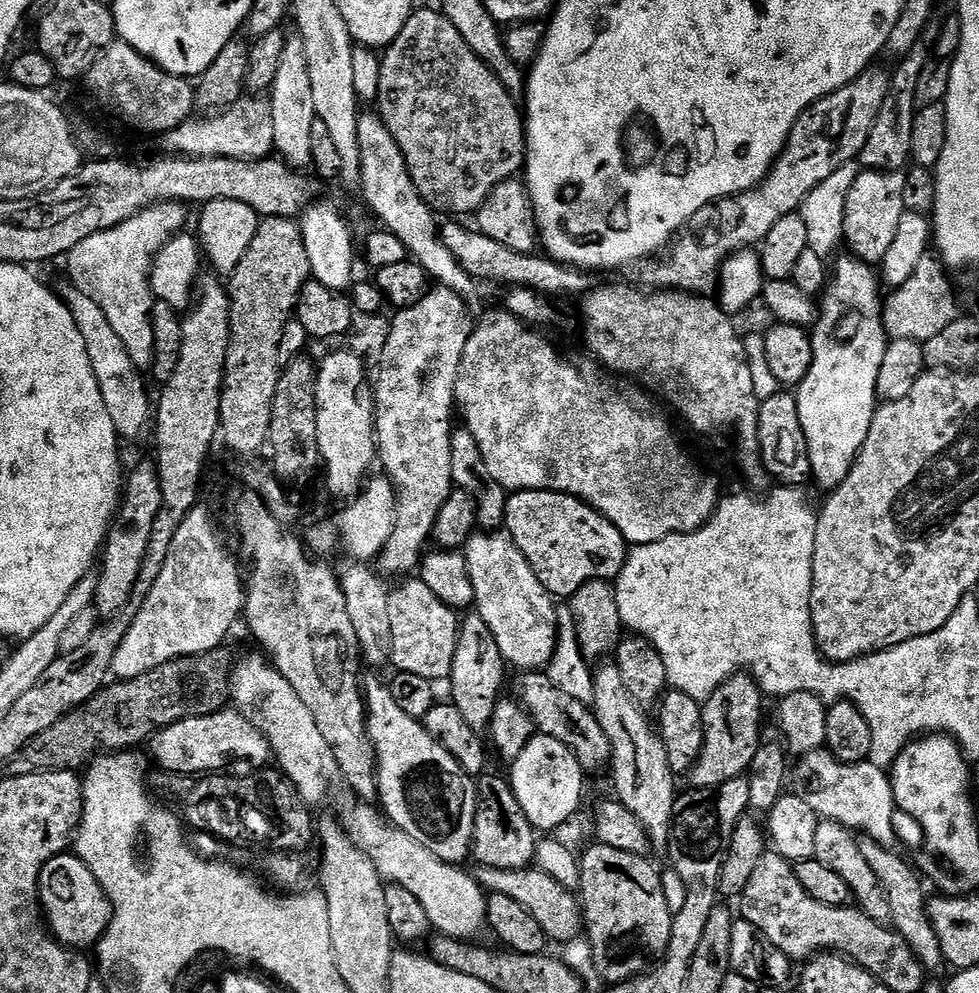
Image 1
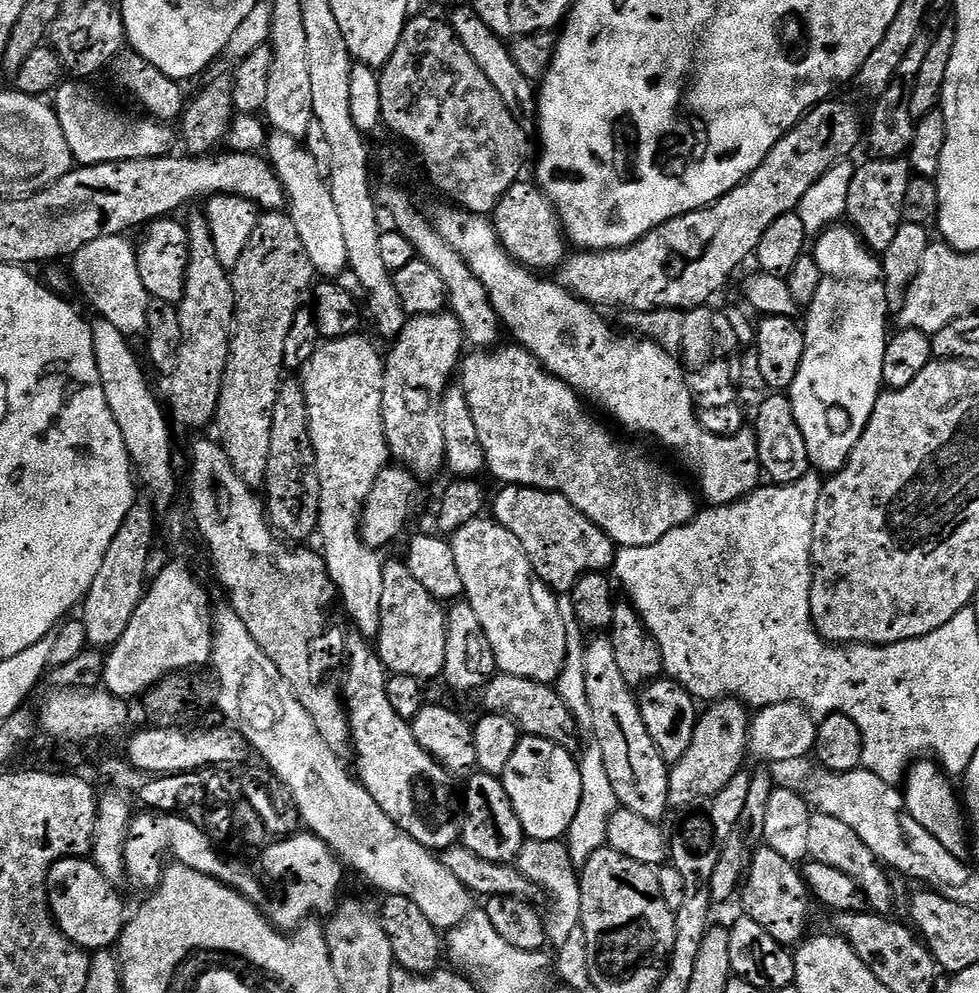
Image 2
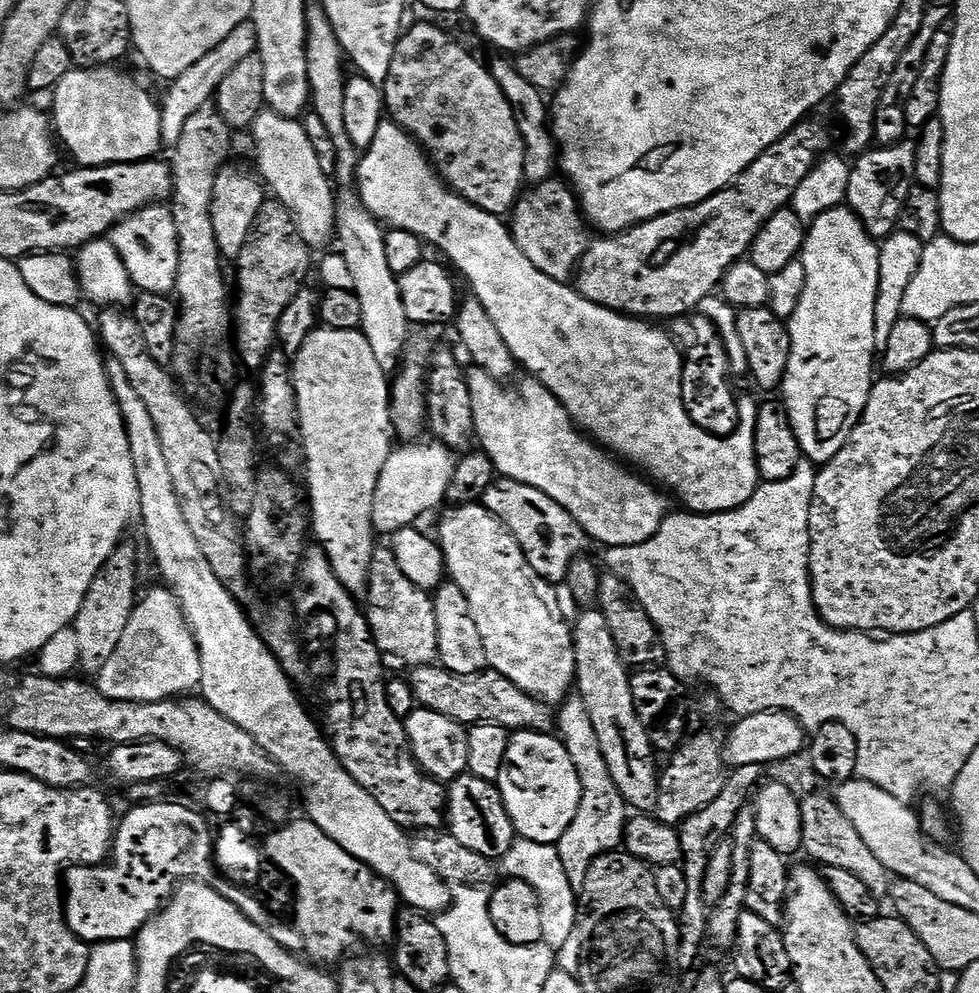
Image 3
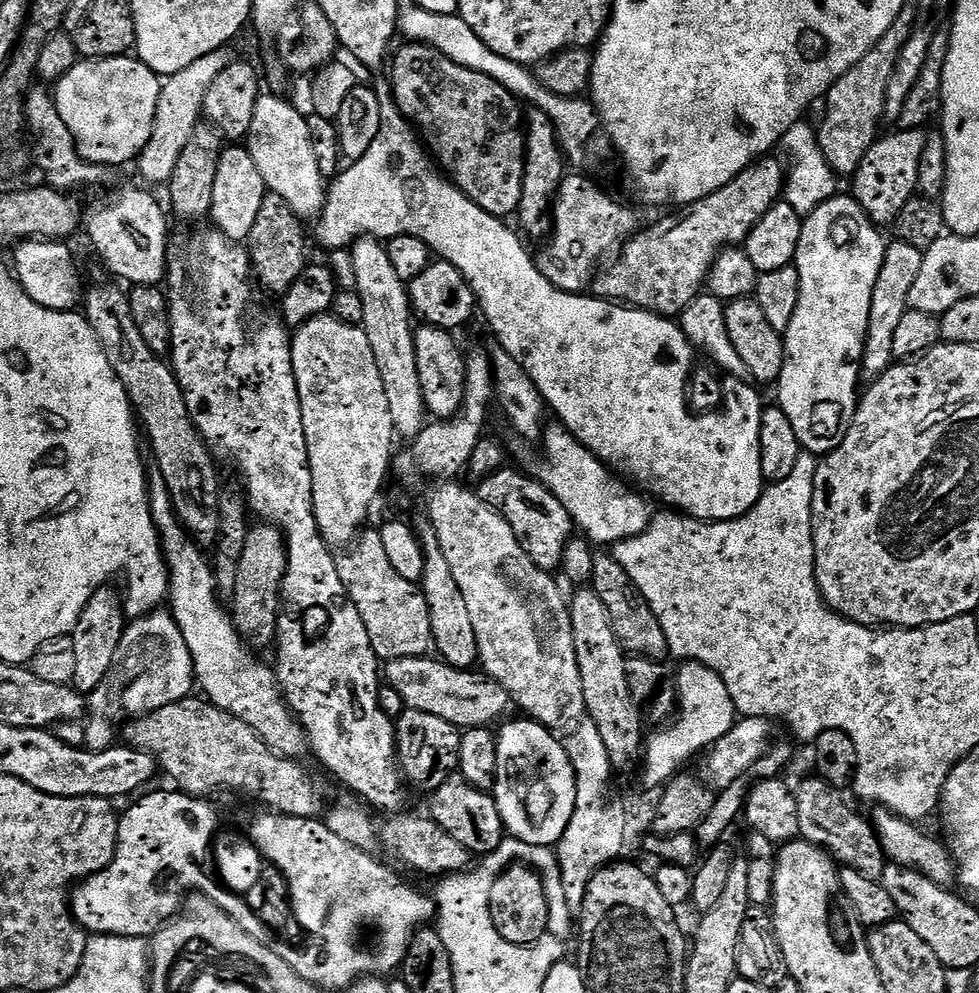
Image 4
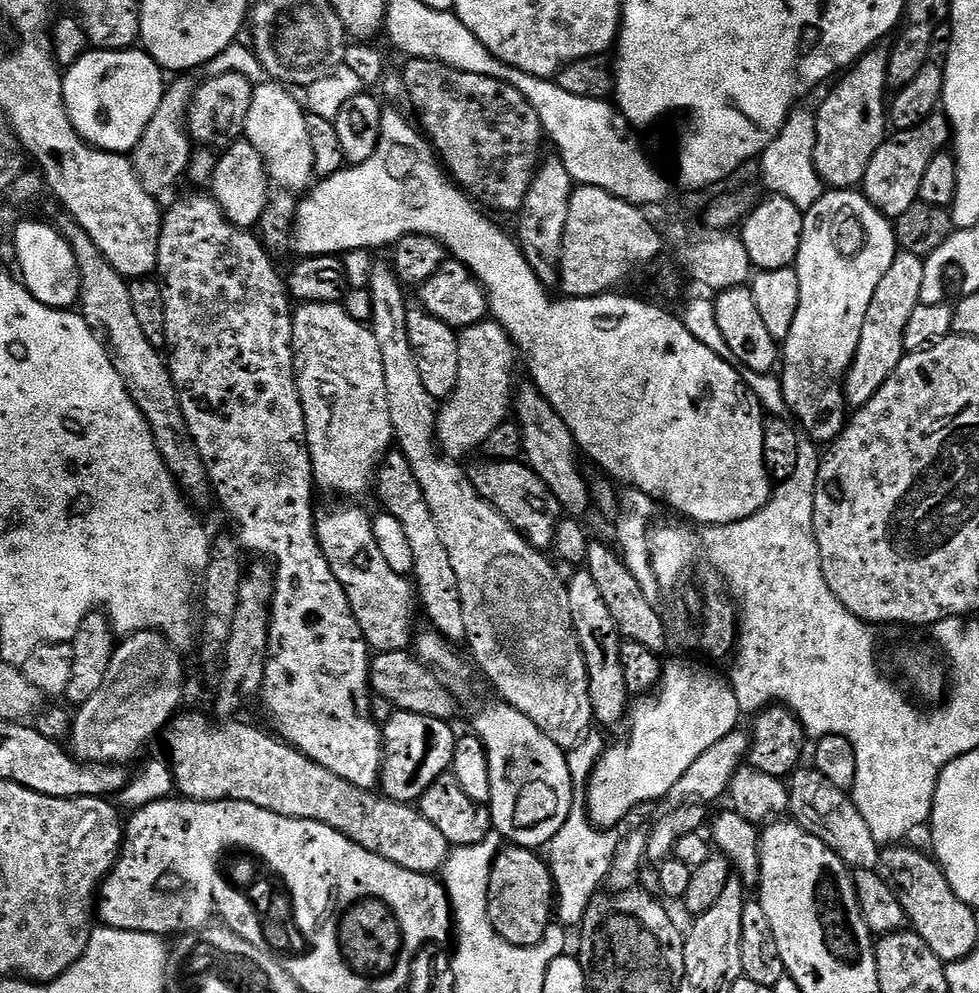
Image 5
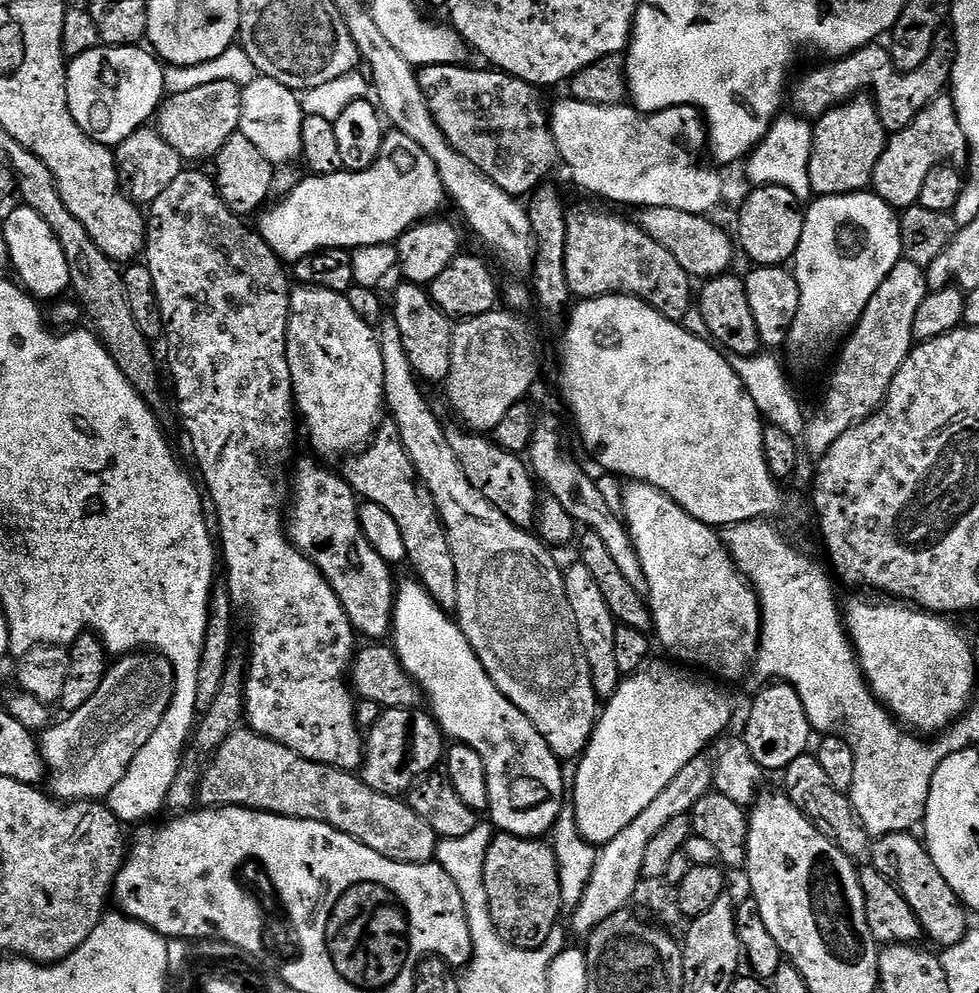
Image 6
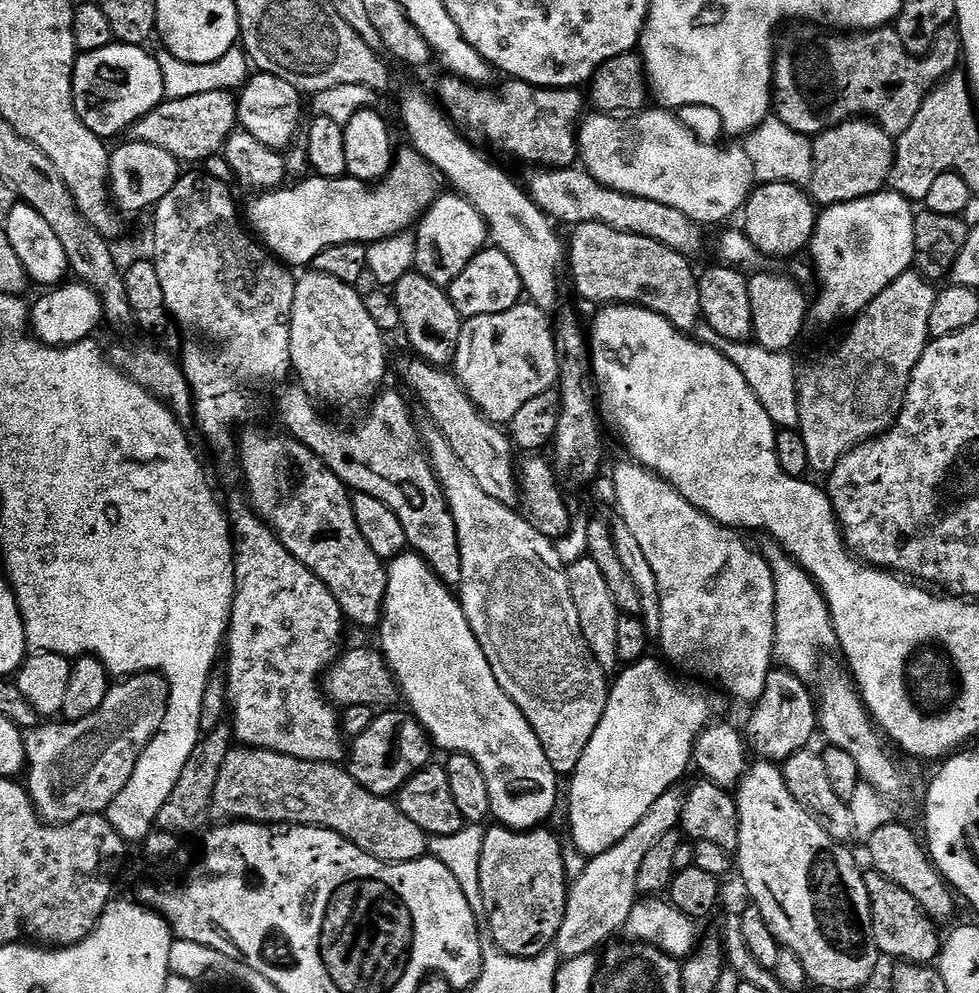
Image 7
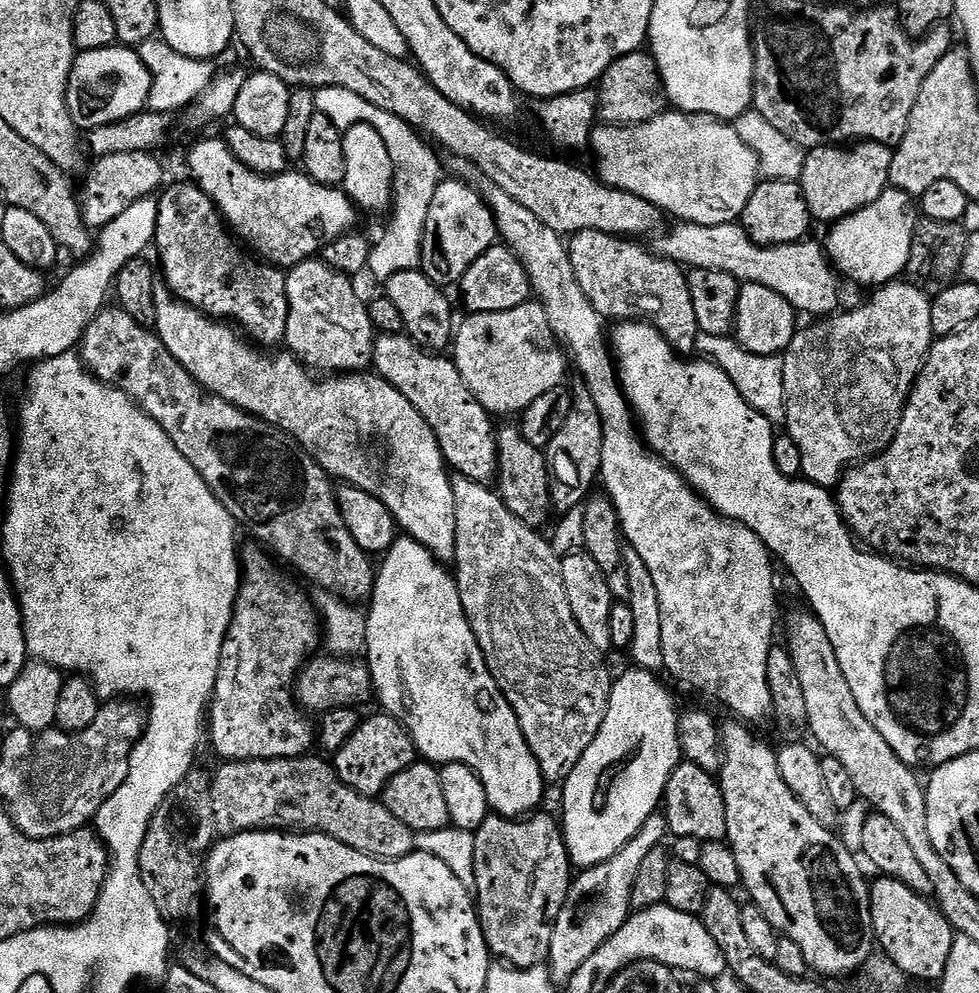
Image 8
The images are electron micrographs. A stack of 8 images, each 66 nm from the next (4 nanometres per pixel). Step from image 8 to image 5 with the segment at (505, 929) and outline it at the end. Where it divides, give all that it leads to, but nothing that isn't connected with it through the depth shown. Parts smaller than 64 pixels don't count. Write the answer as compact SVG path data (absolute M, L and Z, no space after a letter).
M515 846L501 847L490 870L488 913L500 937L519 948L535 948L545 943L548 923L554 920L556 888L547 859L539 851Z

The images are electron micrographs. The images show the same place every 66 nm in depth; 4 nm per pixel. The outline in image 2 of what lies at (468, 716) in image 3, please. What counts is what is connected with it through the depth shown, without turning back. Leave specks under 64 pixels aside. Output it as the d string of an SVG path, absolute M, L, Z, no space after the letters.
M500 672L491 677L482 689L484 712L503 712L518 725L524 736L537 736L543 740L555 740L566 749L571 749L572 739L578 734L578 727L570 707L551 684L534 682L530 678L518 678L514 674Z

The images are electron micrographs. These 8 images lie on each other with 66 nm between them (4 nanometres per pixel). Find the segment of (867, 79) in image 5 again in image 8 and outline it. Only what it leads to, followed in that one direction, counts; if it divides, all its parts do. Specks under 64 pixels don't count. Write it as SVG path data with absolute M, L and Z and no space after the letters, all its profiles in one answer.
M871 142L811 149L801 168L798 183L813 221L825 220L825 225L831 226L837 220L870 206L870 202L878 202L881 194L890 187L892 153L889 145Z

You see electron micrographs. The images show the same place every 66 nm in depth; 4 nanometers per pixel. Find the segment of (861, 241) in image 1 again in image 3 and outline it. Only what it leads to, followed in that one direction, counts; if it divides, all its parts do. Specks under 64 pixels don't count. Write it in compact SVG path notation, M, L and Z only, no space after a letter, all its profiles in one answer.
M912 142L876 146L855 157L849 174L846 204L862 222L862 226L866 226L873 240L882 242L890 233L897 231L906 194L910 194L914 187L915 165L916 145Z

